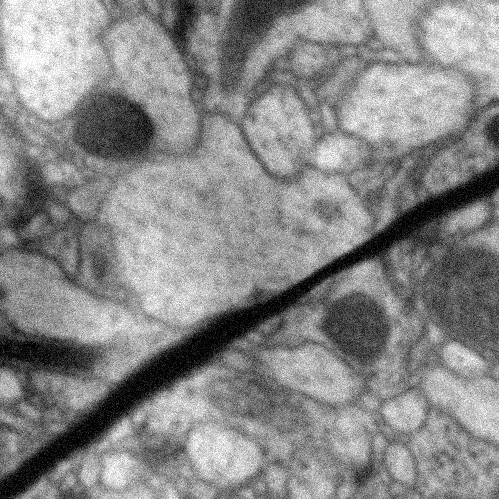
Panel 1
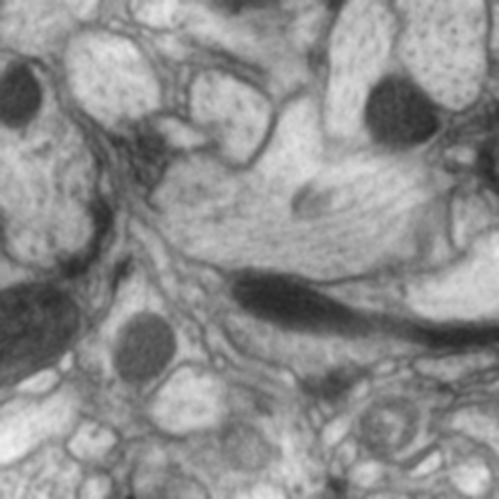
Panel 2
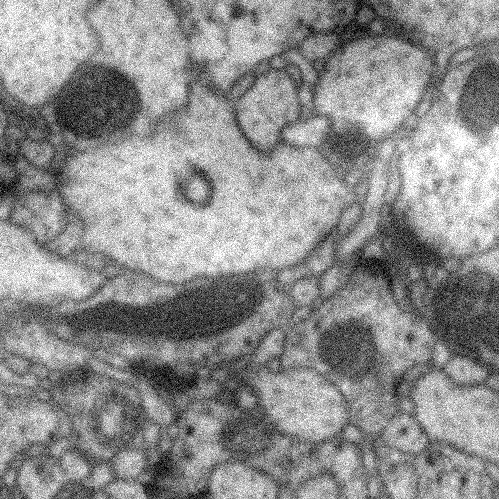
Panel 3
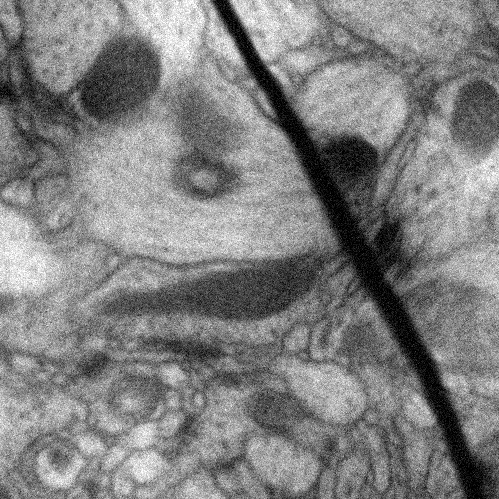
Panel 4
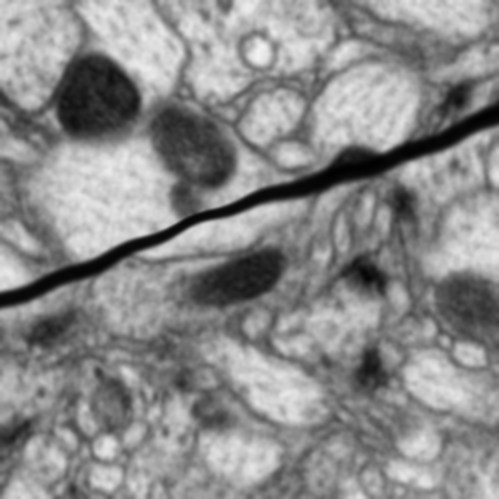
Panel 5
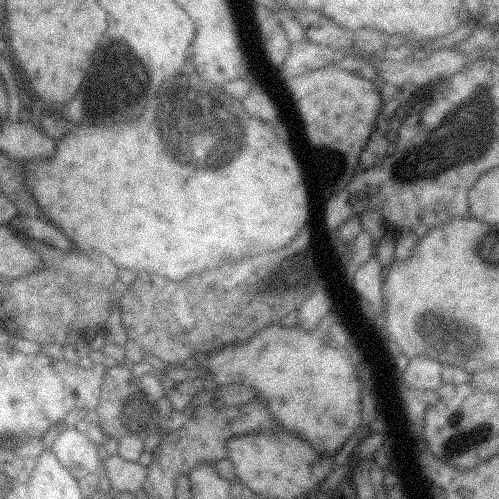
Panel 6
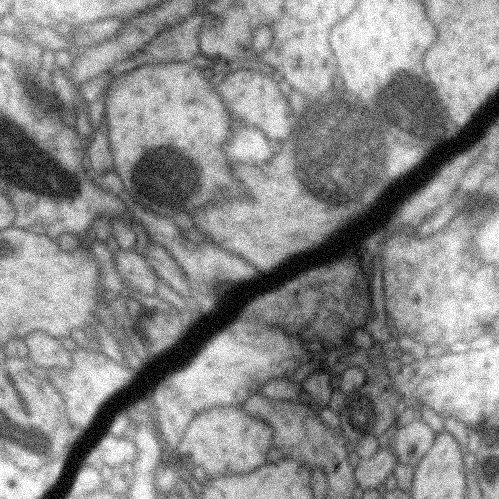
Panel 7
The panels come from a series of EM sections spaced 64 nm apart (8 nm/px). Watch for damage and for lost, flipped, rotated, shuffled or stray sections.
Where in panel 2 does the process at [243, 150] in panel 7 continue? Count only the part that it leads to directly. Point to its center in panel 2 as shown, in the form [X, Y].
[174, 132]

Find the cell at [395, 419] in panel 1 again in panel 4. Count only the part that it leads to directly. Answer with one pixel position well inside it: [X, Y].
[415, 408]

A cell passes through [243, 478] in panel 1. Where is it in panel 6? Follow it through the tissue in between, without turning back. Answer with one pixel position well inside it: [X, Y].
[277, 467]

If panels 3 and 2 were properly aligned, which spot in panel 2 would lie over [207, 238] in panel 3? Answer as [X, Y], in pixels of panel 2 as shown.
[291, 243]

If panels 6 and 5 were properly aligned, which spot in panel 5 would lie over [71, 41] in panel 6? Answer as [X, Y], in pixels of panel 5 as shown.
[41, 54]

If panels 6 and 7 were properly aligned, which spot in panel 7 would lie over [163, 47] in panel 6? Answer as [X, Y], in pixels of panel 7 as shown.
[358, 69]

